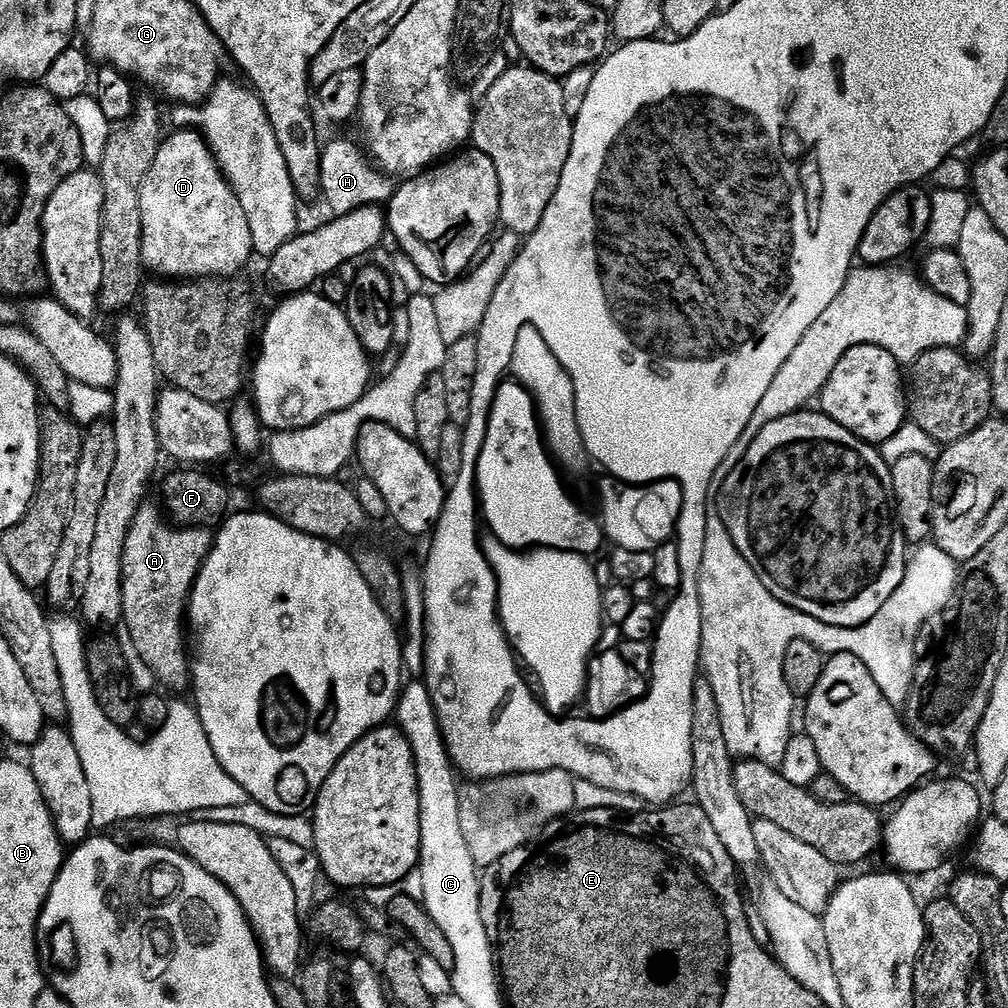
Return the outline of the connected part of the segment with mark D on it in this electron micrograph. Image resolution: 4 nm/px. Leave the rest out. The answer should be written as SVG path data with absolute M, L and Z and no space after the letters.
M180 130L175 133L176 140L165 139L161 143L160 148L156 151L150 170L146 174L146 178L140 184L140 206L138 209L138 240L140 236L140 260L152 272L157 272L157 277L171 278L176 282L191 282L194 280L206 280L209 278L232 278L244 268L244 263L251 256L254 256L252 247L252 235L250 234L250 226L248 219L244 216L242 206L238 202L235 195L232 193L232 188L229 187L228 181L224 179L220 170L216 167L212 153L208 151L208 145L195 131Z

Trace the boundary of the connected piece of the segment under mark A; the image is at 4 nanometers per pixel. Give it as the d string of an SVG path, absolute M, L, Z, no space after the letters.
M144 502L140 505L126 534L120 570L122 624L128 627L128 636L136 651L133 652L135 659L144 662L161 685L187 689L190 660L184 657L180 624L182 628L188 594L200 572L200 565L212 549L214 536L204 528L169 526L161 509L152 504Z

